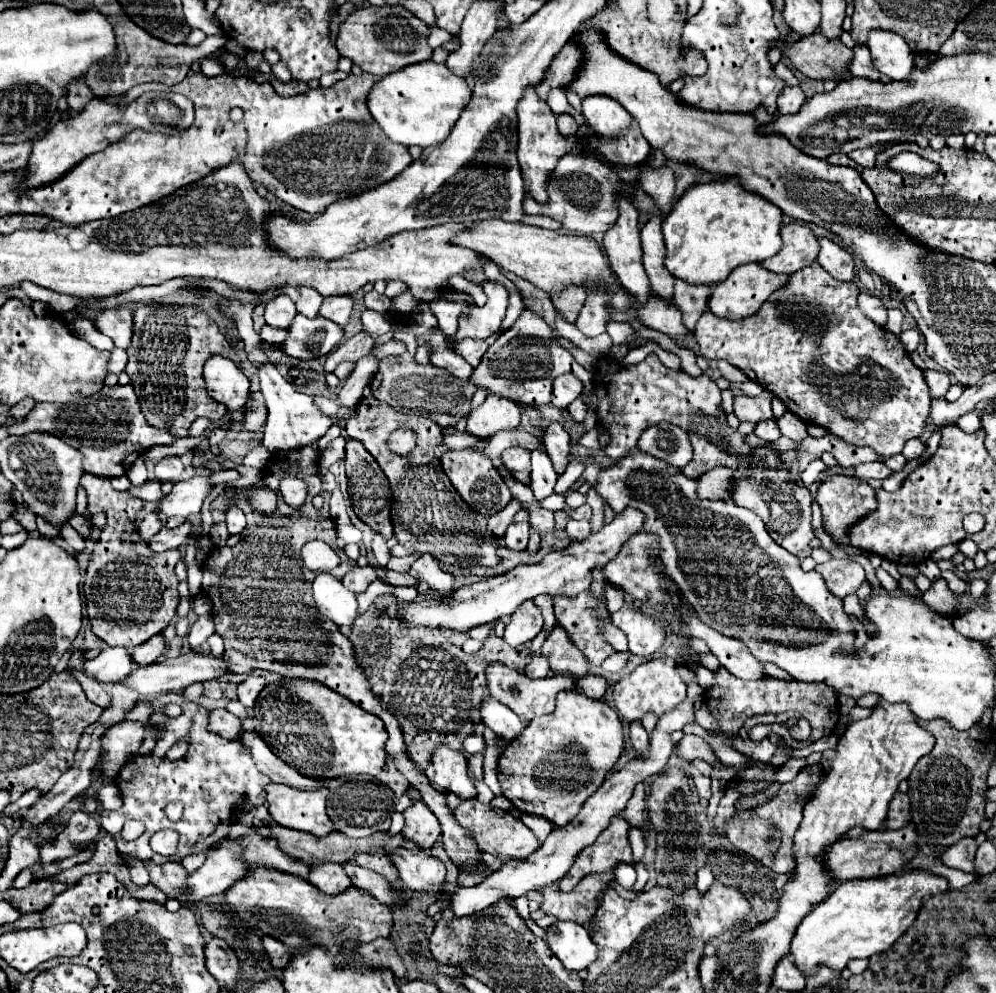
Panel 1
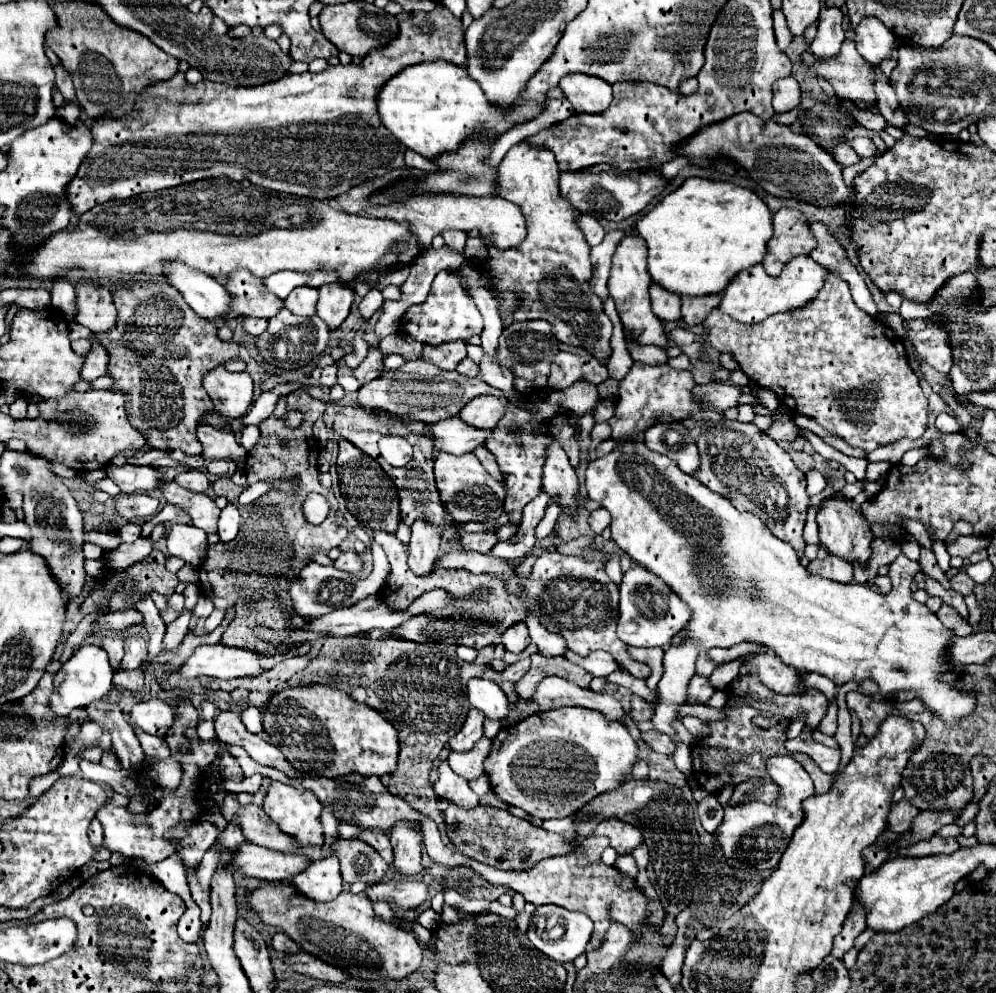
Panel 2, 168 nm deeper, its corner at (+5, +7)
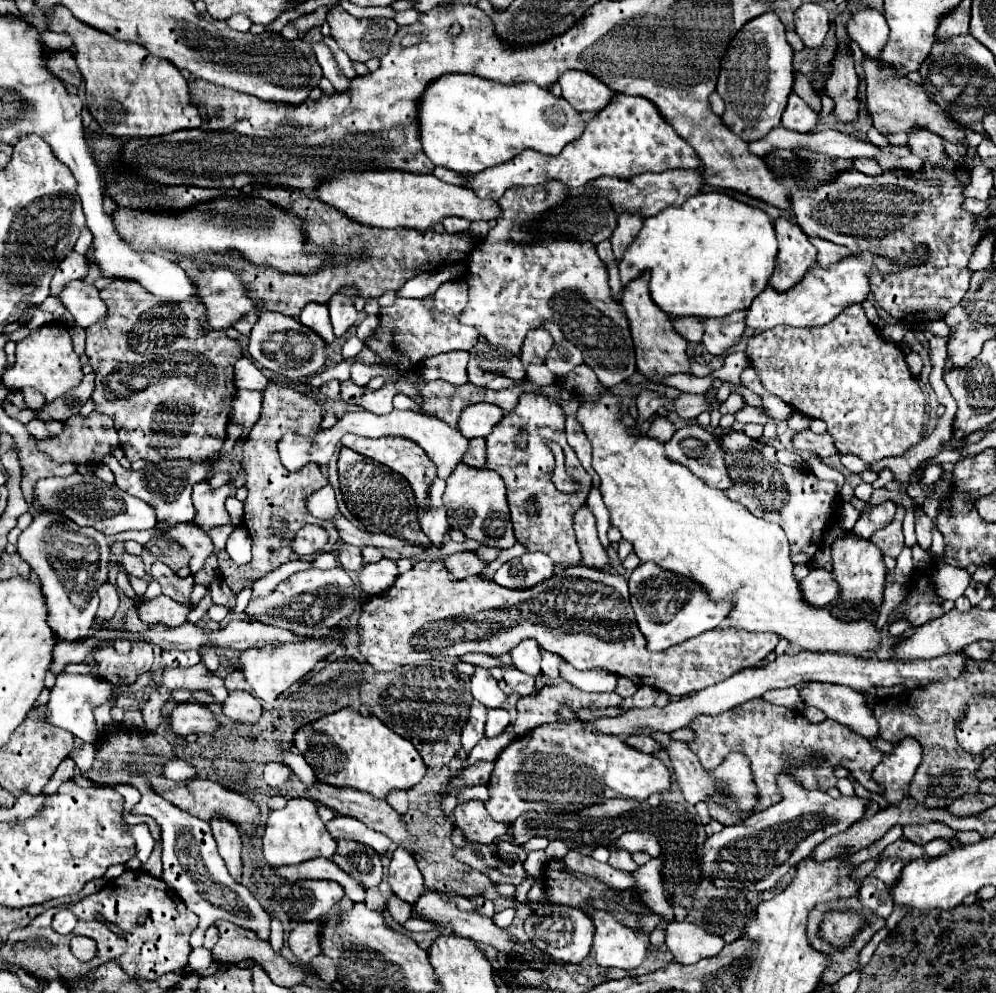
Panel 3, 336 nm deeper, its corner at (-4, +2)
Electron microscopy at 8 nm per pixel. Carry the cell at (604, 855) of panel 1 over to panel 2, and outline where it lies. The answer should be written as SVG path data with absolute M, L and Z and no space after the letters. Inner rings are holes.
M608 818L602 824L596 826L594 834L604 834L610 838L610 846L618 852L618 854L630 854L640 842L640 830L624 820L618 818Z

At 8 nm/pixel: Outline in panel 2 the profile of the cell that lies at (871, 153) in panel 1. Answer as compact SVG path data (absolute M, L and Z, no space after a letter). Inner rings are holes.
M854 138L850 140L850 146L854 148L854 152L860 156L860 158L870 158L870 156L876 156L876 146L870 138Z

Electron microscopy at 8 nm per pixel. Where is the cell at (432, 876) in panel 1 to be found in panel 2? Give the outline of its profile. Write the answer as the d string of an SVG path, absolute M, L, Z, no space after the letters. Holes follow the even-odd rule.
M364 830L358 838L360 838L360 840L368 840L368 844L372 844L388 864L392 864L394 854L392 854L392 846L390 846L388 834L382 834L382 832L378 832L378 830Z

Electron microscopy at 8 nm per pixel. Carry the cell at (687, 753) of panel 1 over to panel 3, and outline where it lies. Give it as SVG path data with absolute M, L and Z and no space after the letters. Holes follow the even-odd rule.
M631 735L631 737L625 739L625 743L627 743L629 747L633 747L633 749L637 749L637 751L641 751L641 753L649 753L649 755L653 755L653 753L659 751L657 741L651 739L649 735Z

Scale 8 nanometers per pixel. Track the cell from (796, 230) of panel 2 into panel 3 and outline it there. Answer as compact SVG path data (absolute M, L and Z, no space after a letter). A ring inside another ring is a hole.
M779 217L775 221L775 235L779 241L779 255L775 271L769 279L769 287L781 293L801 281L807 269L815 263L817 251L813 249L801 227L785 217Z

